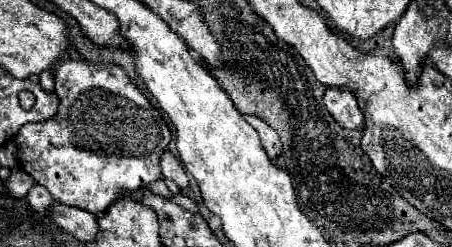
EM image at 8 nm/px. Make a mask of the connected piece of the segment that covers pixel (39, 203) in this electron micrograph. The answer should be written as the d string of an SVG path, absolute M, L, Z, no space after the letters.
M33 184L33 188L29 190L29 194L27 194L25 200L29 202L29 206L33 210L37 210L41 214L45 214L45 208L49 208L49 204L55 202L53 196L47 192L47 188L43 188L41 184Z

